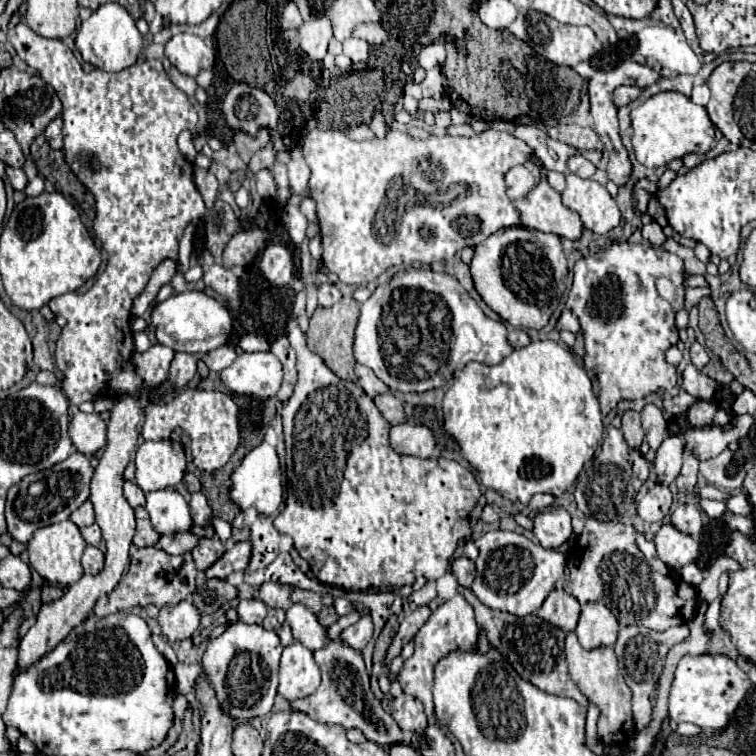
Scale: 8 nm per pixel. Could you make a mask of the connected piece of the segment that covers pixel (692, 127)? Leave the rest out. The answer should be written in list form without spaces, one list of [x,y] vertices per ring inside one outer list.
[[[659,92],[631,112],[633,150],[637,160],[647,166],[663,166],[685,154],[707,154],[715,148],[715,128],[703,106],[693,104],[681,92]]]

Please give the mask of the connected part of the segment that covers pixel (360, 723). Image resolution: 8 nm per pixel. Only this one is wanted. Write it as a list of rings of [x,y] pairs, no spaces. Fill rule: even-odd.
[[[333,640],[325,650],[315,652],[315,662],[321,668],[321,686],[305,698],[291,702],[293,710],[309,714],[313,720],[323,724],[337,724],[343,728],[357,728],[365,734],[367,740],[379,746],[393,746],[403,742],[403,732],[393,720],[389,712],[383,710],[381,702],[373,696],[369,688],[369,674],[365,670],[361,654],[357,650],[349,650],[349,646],[341,646],[341,642]]]

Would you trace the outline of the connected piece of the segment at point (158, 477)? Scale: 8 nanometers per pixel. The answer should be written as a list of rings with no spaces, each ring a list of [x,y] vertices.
[[[175,440],[143,442],[137,448],[135,464],[135,484],[143,492],[175,488],[183,482],[185,474],[183,444]]]

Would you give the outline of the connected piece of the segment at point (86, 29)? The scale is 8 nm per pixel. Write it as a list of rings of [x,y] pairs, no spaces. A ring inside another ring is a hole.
[[[107,2],[99,6],[77,30],[75,46],[81,52],[83,60],[93,64],[95,68],[101,68],[105,72],[119,72],[129,66],[133,66],[139,58],[139,52],[143,48],[143,36],[135,26],[135,20],[129,16],[129,12],[117,4]]]

